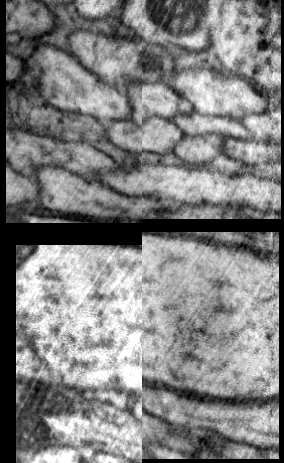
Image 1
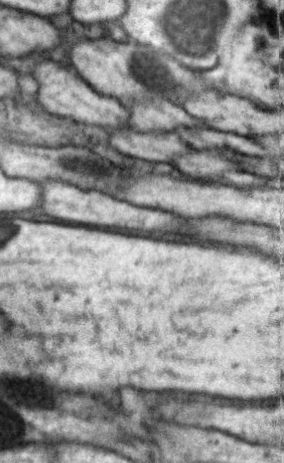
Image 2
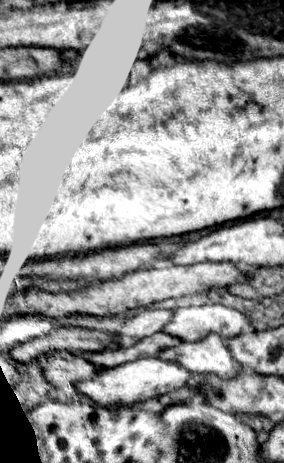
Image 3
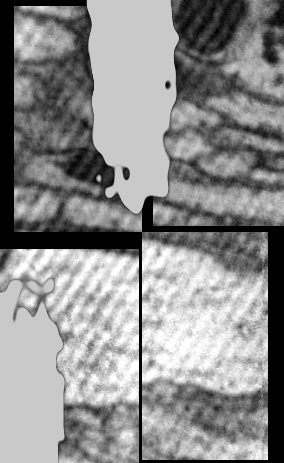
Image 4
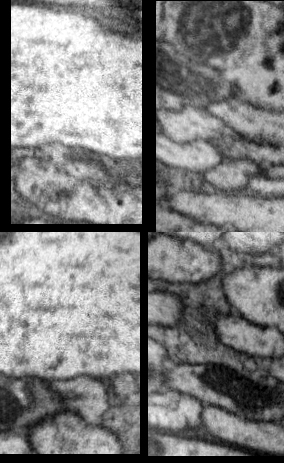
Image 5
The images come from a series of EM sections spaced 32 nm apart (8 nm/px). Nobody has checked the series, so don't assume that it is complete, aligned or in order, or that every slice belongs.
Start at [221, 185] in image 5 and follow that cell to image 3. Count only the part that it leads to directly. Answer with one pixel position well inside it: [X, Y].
[144, 323]

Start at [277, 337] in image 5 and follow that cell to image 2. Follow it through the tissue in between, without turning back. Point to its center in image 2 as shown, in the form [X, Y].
[60, 93]

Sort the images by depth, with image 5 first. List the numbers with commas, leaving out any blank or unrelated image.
5, 4, 2, 1, 3

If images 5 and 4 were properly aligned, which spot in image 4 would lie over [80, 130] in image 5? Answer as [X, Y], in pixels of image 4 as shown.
[192, 368]

